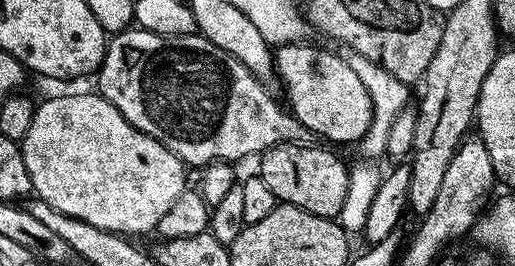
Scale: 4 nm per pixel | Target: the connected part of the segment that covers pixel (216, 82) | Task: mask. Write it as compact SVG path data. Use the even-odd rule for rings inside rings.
M136 26L128 27L126 30L112 35L108 39L106 54L103 57L102 64L98 68L95 80L97 80L96 89L98 93L103 98L109 100L134 127L149 136L153 136L163 146L173 151L186 165L191 166L193 164L196 168L201 168L213 161L238 162L237 160L249 156L252 153L255 153L255 156L260 155L265 150L279 143L298 142L300 144L309 144L315 138L312 131L309 128L305 128L295 118L294 114L288 109L285 109L281 104L280 107L275 102L274 98L263 88L264 83L251 75L248 69L236 57L229 55L229 52L225 52L223 48L218 48L217 45L210 44L200 34L186 34L183 37L166 37L163 34L151 33L148 30L143 30Z

